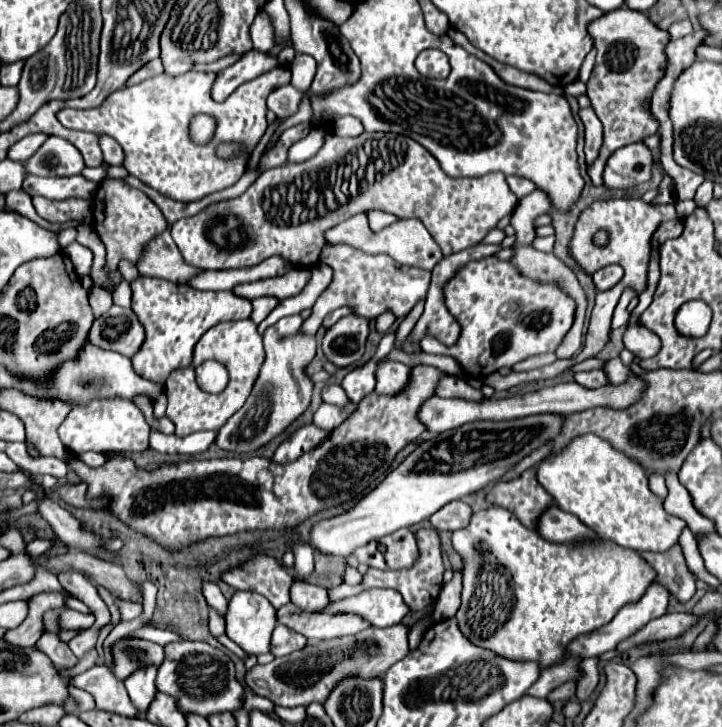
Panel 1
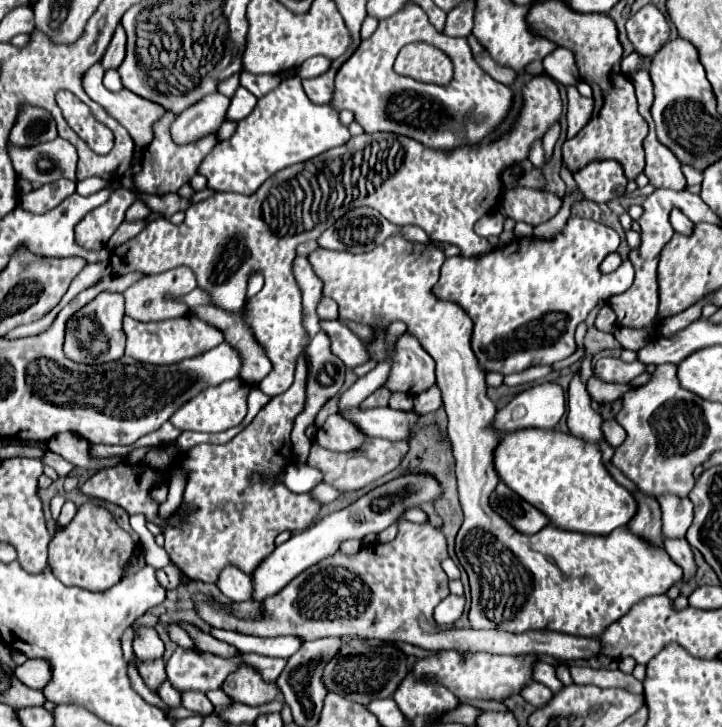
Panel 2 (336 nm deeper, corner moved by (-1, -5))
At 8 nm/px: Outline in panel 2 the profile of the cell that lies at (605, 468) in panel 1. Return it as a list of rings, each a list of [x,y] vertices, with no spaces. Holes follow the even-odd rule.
[[[518,429],[508,433],[500,439],[494,453],[494,469],[504,485],[540,509],[552,525],[566,531],[608,535],[636,515],[634,497],[610,477],[598,445],[572,433],[554,429]]]

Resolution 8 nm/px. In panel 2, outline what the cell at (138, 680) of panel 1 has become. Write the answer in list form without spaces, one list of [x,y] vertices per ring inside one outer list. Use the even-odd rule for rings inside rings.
[[[138,627],[134,633],[134,653],[140,659],[158,659],[164,653],[164,643],[156,629]]]

